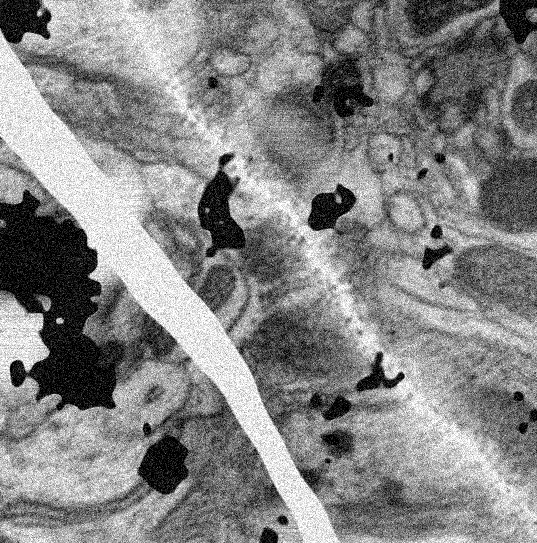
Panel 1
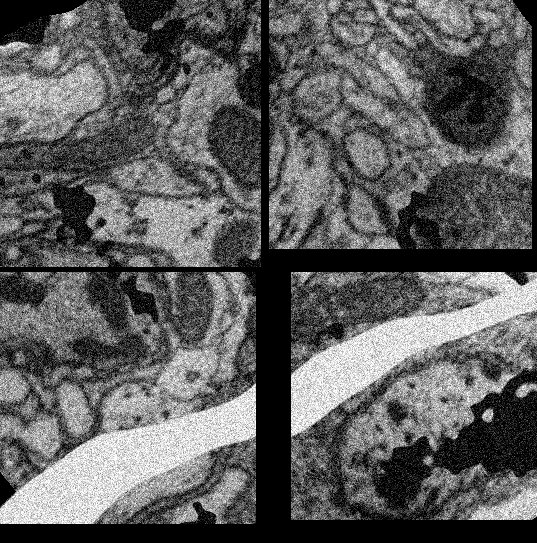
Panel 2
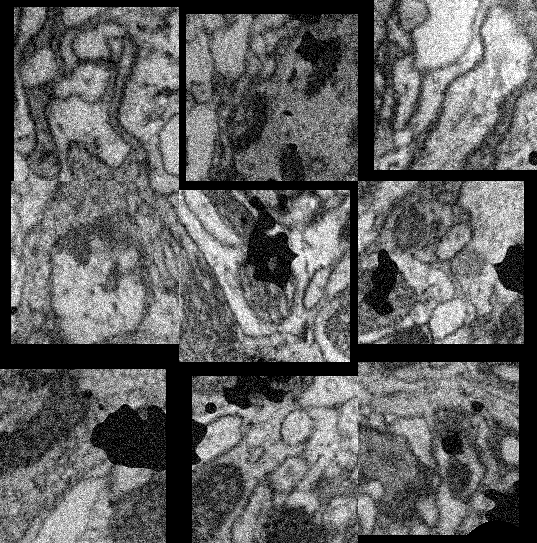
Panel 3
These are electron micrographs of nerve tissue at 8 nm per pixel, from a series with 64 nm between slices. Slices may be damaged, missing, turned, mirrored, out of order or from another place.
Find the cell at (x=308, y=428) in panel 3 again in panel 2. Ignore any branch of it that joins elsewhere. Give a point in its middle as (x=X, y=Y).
(x=368, y=153)

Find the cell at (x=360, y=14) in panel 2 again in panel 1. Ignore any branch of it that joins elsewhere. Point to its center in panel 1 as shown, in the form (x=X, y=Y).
(x=449, y=117)

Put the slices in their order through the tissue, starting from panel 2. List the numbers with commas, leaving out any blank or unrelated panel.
2, 1, 3

